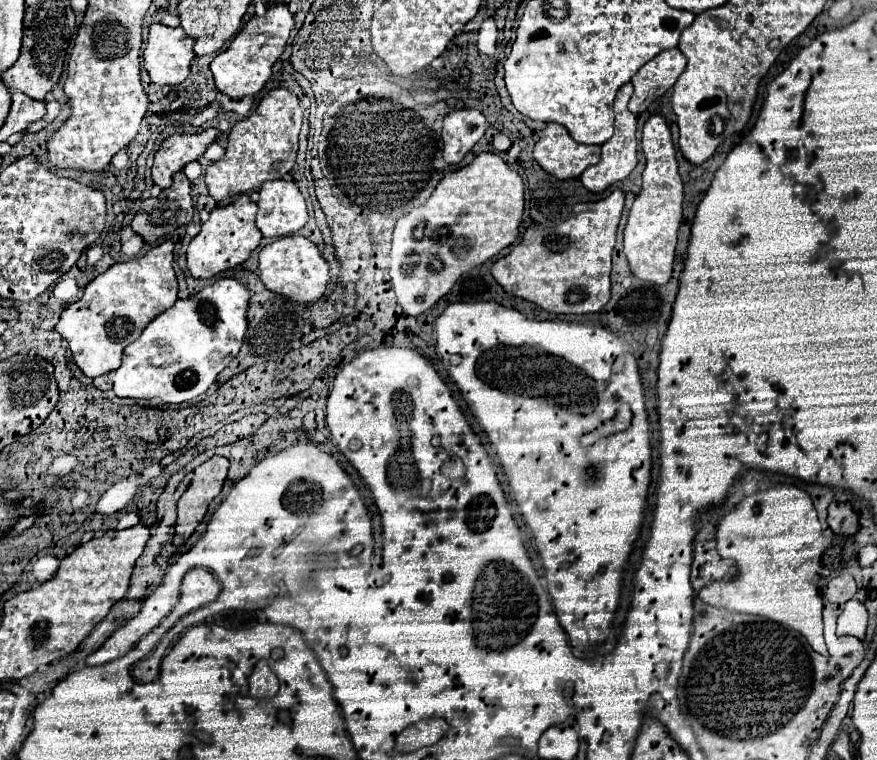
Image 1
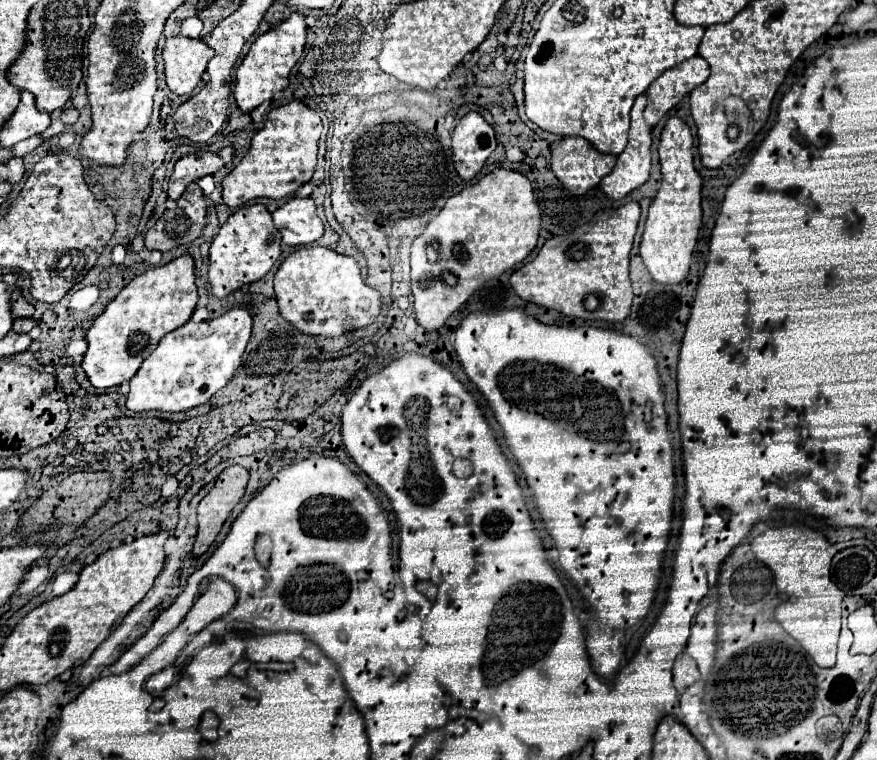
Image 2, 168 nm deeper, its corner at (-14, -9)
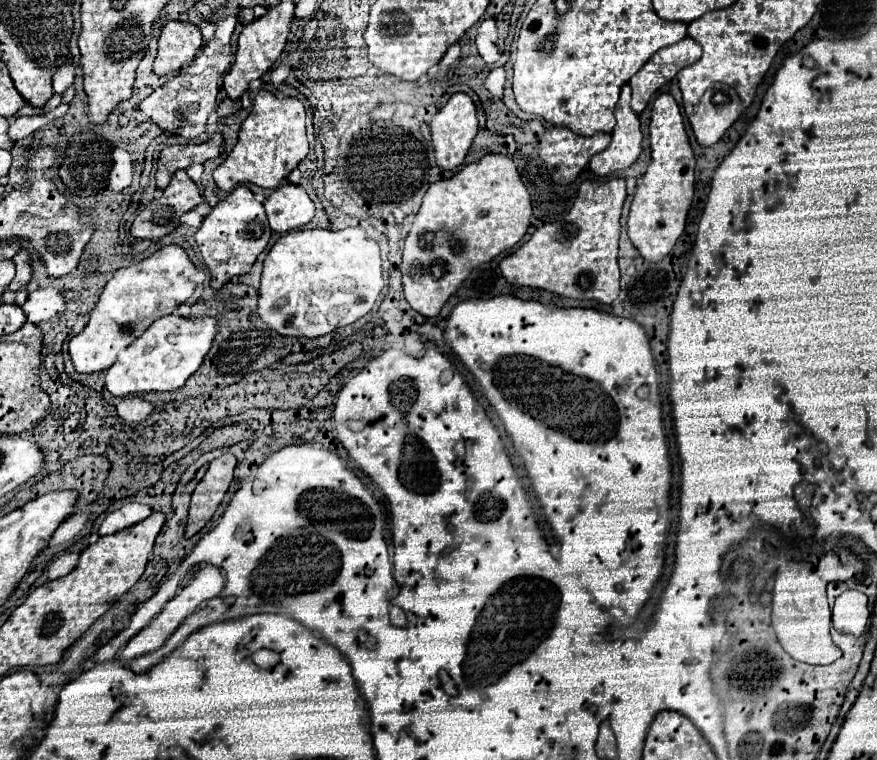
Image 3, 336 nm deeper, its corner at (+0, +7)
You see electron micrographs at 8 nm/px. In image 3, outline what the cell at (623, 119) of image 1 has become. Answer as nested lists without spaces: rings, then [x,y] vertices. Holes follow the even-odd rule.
[[[625,84],[621,88],[621,98],[615,106],[615,118],[617,126],[611,132],[611,144],[601,152],[595,154],[589,162],[591,170],[597,176],[607,176],[619,170],[629,168],[641,154],[641,128],[639,128],[639,118],[629,106],[631,100],[631,86]]]

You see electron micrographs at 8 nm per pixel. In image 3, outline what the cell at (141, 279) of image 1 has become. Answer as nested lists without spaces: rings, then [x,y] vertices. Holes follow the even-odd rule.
[[[169,244],[153,252],[149,258],[119,268],[107,282],[95,308],[89,314],[89,324],[69,342],[69,354],[77,372],[103,372],[111,368],[117,354],[135,342],[157,318],[171,314],[195,290],[191,276],[197,272],[187,252],[181,246]]]

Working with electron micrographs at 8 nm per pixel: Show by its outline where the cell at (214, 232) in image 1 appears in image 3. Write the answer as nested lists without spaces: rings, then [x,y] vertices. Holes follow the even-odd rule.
[[[237,186],[223,202],[219,202],[205,218],[195,240],[203,262],[211,272],[211,288],[219,290],[233,276],[241,276],[251,270],[257,256],[267,248],[271,238],[271,228],[263,210],[263,204],[253,198],[253,192],[247,186]]]

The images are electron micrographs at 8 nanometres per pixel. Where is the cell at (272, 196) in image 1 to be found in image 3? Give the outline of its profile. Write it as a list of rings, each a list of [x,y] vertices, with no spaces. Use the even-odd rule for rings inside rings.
[[[283,184],[265,200],[265,214],[271,230],[283,234],[305,226],[315,214],[315,204],[301,186]]]

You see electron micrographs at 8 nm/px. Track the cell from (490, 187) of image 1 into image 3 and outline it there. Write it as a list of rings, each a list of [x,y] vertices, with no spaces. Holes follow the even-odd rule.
[[[485,154],[481,160],[467,164],[453,178],[431,184],[423,198],[421,210],[417,212],[415,222],[405,238],[401,262],[405,300],[411,304],[413,310],[423,314],[425,318],[437,316],[447,298],[461,286],[461,282],[469,276],[473,268],[513,248],[525,236],[529,228],[529,218],[531,218],[531,196],[525,184],[521,182],[515,162],[503,154]]]

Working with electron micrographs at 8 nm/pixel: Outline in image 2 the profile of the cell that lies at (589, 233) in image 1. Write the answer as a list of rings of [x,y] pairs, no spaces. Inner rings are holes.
[[[631,200],[625,206],[613,210],[605,220],[599,220],[591,226],[585,234],[571,234],[571,236],[553,236],[543,244],[539,254],[523,264],[519,270],[511,274],[511,286],[527,302],[555,308],[567,316],[583,318],[583,320],[607,320],[607,322],[621,322],[629,316],[633,290],[629,280],[629,252],[633,246],[633,236],[637,232],[637,222],[641,216],[639,202]]]

